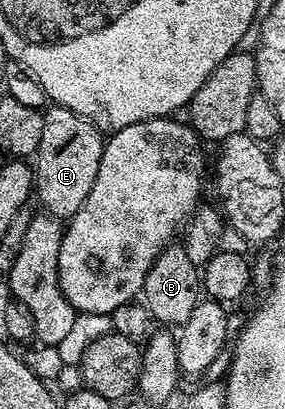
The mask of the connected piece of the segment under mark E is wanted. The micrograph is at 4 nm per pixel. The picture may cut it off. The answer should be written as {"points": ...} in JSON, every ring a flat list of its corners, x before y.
{"points":[[50,105,43,115,43,134,35,153,35,198,45,205,42,206,44,213,58,220,68,220,83,208,83,200,87,200,87,192,91,192,95,176,99,176,99,160,103,156,106,139,93,123,62,106]]}

